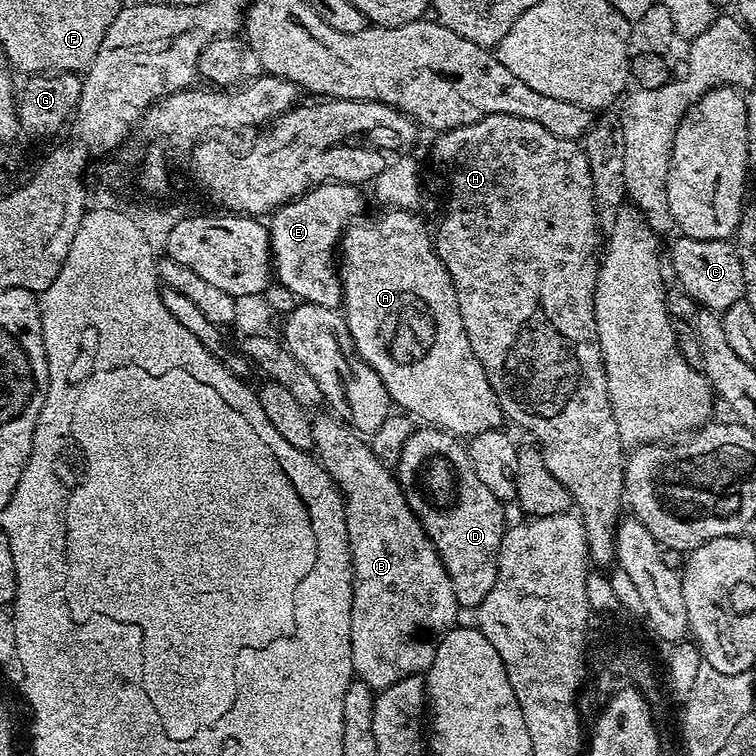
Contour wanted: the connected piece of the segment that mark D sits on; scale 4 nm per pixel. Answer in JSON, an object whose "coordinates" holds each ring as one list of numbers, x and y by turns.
{"coordinates":[[420,426,417,432,412,432,405,438,404,445,400,448,400,457,394,463,394,475,410,510,414,510,414,514,420,519,430,542,434,542,440,561,446,566,446,574,450,574,457,605,461,609,479,608,496,581,496,559,506,531,505,505,494,498,494,494,490,494,490,490,486,490,486,485,478,479,478,474,474,474,467,447,451,432,435,426]]}

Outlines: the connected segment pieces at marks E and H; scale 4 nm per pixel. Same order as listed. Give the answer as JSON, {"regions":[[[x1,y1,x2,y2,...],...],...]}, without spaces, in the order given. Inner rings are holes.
{"regions":[[[318,184,309,192,304,192,295,200,283,204,281,208,277,208,275,212,271,213,272,224,267,225,267,230,272,247,274,276,278,283,286,286,286,290,290,290,290,294,296,296,297,301,334,309,341,307,340,273,334,253,337,251,346,225,363,213,360,211,364,208,364,196,360,192,363,191,355,184]],[[510,114,483,116,473,124,451,128,449,132,441,132,433,140,436,141,432,144,432,168,440,175,440,184,448,195,448,205,444,208,440,229,435,229,434,232,434,243,438,258,443,261,446,270,451,274,458,314,462,318,462,326,466,326,466,338,470,338,470,350,474,350,474,358,482,362,482,370,494,390,498,406,504,411,505,417,509,421,513,420,518,427,525,428,537,440,533,441,544,456,546,470,550,470,550,474,554,474,554,478,558,478,558,482,566,486,566,490,572,496,572,503,578,509,580,521,584,523,589,561,597,569,607,569,616,558,616,525,622,519,620,507,623,509,626,504,624,499,626,445,620,441,618,422,614,422,612,403,608,397,608,379,604,373,604,356,600,353,596,335,594,294,596,279,600,273,598,249,602,244,602,236,600,240,602,232,596,219,590,162,586,162,586,154,577,141,557,138,554,134,550,134,550,130,546,130,546,126,538,126,538,122,530,122,530,118,514,118]]]}

